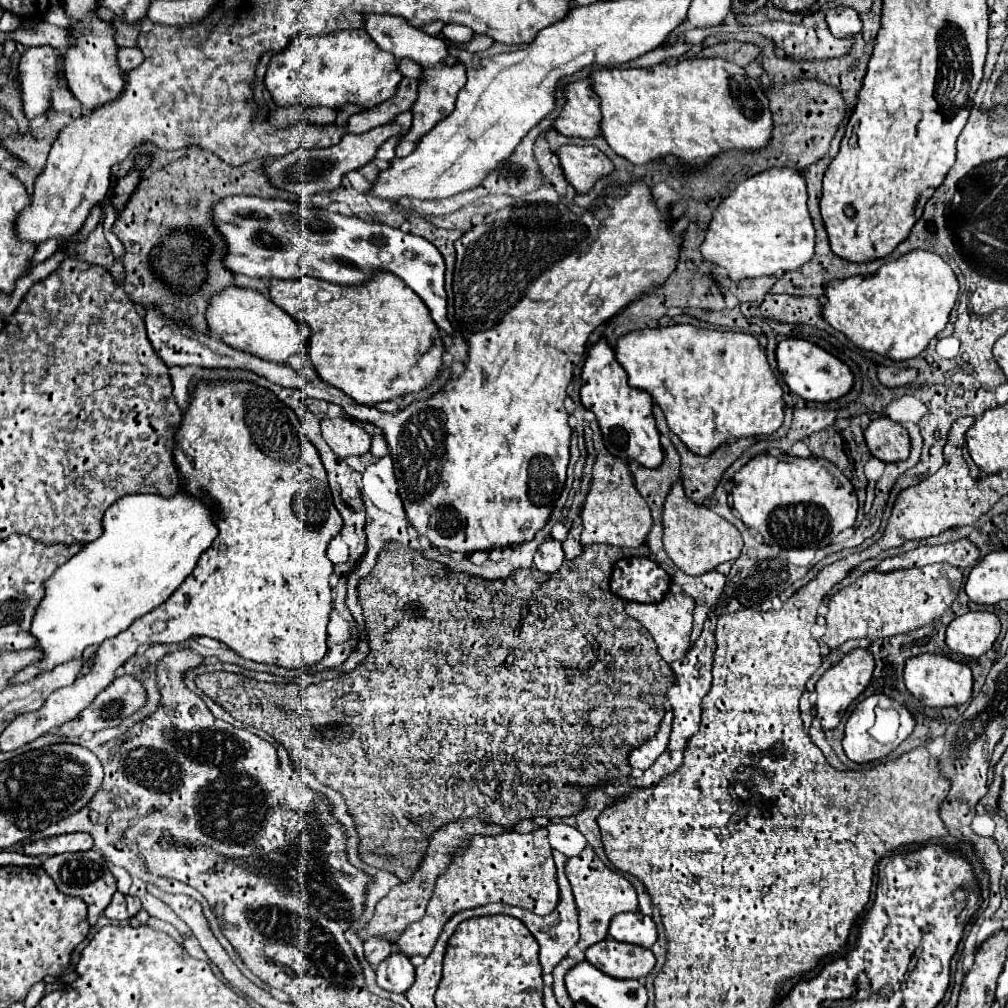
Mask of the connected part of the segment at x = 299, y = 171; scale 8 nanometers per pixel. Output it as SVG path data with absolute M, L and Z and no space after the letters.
M406 111L396 116L389 123L369 130L369 132L353 134L351 138L341 138L341 142L335 144L335 146L321 148L321 150L295 150L295 152L289 152L283 158L273 160L271 164L265 164L263 172L275 188L293 192L297 196L313 196L313 194L323 192L323 190L335 190L335 188L339 188L343 174L351 172L351 170L357 170L363 164L371 162L375 158L377 148L385 140L392 136L405 135L411 127L412 119L411 111Z

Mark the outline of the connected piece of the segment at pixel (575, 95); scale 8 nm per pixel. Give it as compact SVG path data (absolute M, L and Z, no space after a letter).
M573 82L565 86L567 104L555 120L555 130L565 136L597 138L601 136L601 110L599 96L589 82Z

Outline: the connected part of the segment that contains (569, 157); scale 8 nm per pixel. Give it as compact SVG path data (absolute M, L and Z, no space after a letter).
M561 146L557 156L569 184L579 194L587 194L597 180L615 170L613 162L595 146Z

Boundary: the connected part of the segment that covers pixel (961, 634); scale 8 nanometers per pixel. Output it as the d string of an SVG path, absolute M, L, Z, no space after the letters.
M967 612L951 620L951 624L947 626L945 644L953 652L959 652L969 658L979 658L993 648L999 630L999 618L993 612Z

